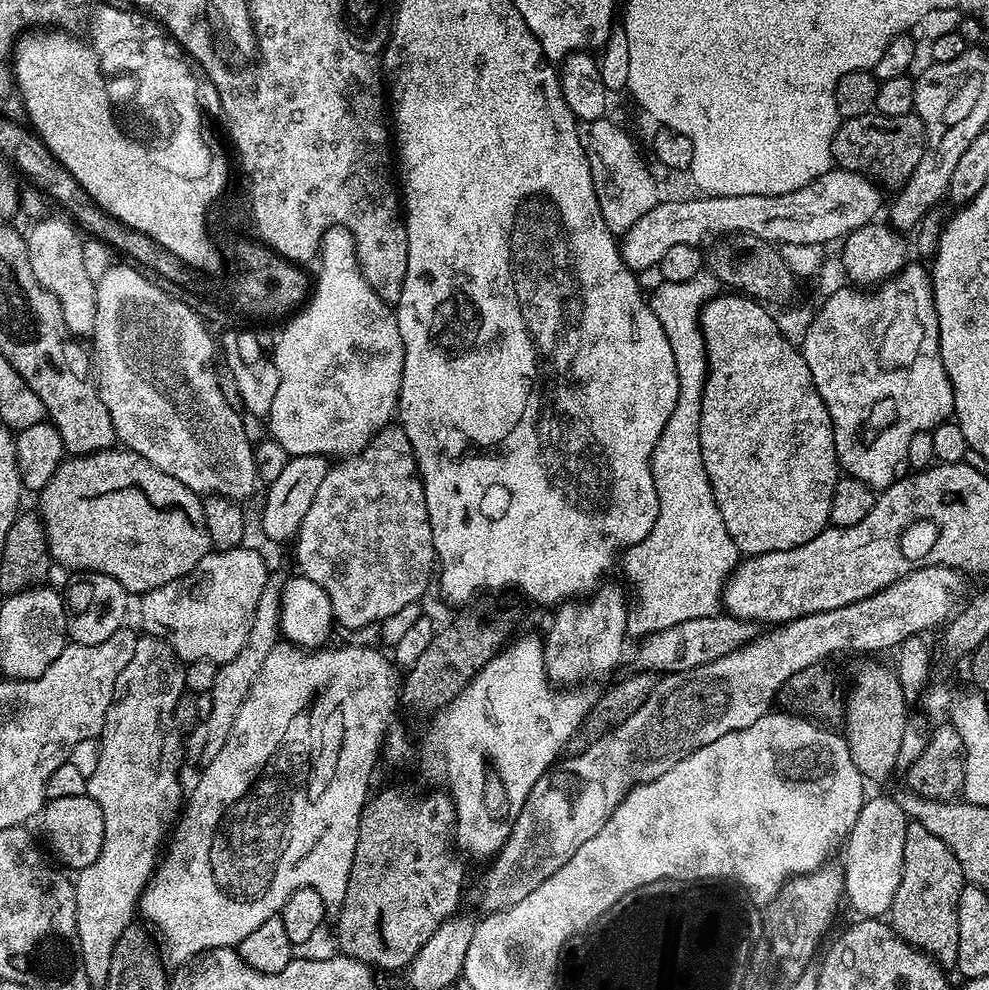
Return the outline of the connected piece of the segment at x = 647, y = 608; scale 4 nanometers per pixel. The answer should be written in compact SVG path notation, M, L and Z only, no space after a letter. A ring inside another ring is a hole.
M707 270L690 278L690 282L660 282L650 292L652 312L658 322L662 322L666 342L670 342L670 350L674 350L674 362L678 366L678 402L674 402L674 414L670 414L670 422L666 422L662 438L658 438L658 446L654 446L652 455L652 477L654 490L658 494L658 518L654 522L654 530L650 530L642 542L625 548L622 553L624 576L636 587L636 604L634 600L634 611L628 621L628 634L632 638L670 630L694 618L717 615L722 608L724 583L730 579L742 559L738 546L726 530L726 522L722 522L722 514L718 510L718 502L712 493L712 483L702 458L700 441L702 394L708 377L708 355L700 329L700 311L717 292L718 281Z

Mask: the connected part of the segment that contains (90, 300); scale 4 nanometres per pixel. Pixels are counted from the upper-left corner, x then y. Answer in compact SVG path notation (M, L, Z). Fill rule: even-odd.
M50 218L37 219L32 229L27 229L28 257L30 266L34 270L34 278L58 300L62 308L62 318L68 329L77 338L91 337L94 330L94 314L96 313L96 281L87 276L82 263L82 236L67 219L50 220Z

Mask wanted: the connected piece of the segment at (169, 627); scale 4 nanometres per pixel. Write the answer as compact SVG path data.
M248 547L209 551L190 574L143 593L139 631L166 641L181 661L229 663L245 645L258 600L270 579L263 554Z

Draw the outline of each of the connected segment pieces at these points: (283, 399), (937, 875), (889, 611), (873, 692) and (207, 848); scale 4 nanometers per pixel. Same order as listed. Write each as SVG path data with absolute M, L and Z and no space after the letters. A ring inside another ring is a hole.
M335 226L325 230L320 239L318 261L320 265L314 272L314 283L310 288L310 295L306 303L299 310L292 313L283 321L284 329L276 336L276 345L270 352L270 359L280 375L277 394L274 395L273 405L266 417L268 423L267 435L282 446L282 450L288 452L289 457L294 456L326 456L329 458L347 458L360 452L376 436L377 432L389 427L393 423L400 403L400 387L402 386L402 366L404 365L404 347L402 346L402 334L398 334L398 322L393 305L384 300L366 282L366 278L360 273L360 265L356 259L356 244L352 235L345 228Z
M915 822L909 823L902 882L898 886L898 894L894 894L890 923L907 944L913 944L941 966L952 966L956 962L958 898L965 883L958 858L947 848L946 842L930 834L926 827Z
M941 564L916 568L906 574L906 578L886 586L886 590L870 598L850 602L850 606L842 606L838 610L826 610L797 620L787 620L784 624L761 631L755 640L726 654L726 658L706 662L685 672L661 675L653 683L642 706L638 706L635 712L621 720L616 727L585 743L581 752L576 752L573 756L565 755L542 778L538 778L538 782L534 782L534 790L530 790L506 842L489 863L493 864L489 866L488 873L484 876L484 885L480 888L483 911L501 912L514 906L514 902L522 902L522 898L526 898L530 890L540 886L546 878L550 878L550 874L554 874L554 870L574 858L574 850L590 842L590 838L594 838L594 834L598 834L598 830L606 826L608 815L620 805L631 788L638 784L649 784L654 778L666 774L666 770L678 766L678 762L682 762L702 746L710 746L710 742L722 738L722 734L754 726L758 718L768 715L780 695L781 686L794 678L794 674L806 670L806 666L827 661L827 656L832 656L835 652L880 654L876 652L884 652L887 648L896 650L911 635L927 633L927 628L939 629L965 599L964 580L965 577L955 568L944 568Z
M868 658L856 668L852 676L852 689L846 692L846 707L842 712L842 735L854 758L854 766L865 781L884 780L897 771L896 755L902 738L908 730L910 705L904 700L897 673L879 664L879 659Z
M279 642L274 646L254 678L222 750L218 750L218 754L214 754L214 758L203 765L204 773L197 778L192 793L189 796L187 793L186 803L175 821L170 843L157 863L147 887L141 892L138 903L139 915L144 915L145 922L153 924L160 935L158 948L162 953L163 963L169 969L179 968L201 952L209 952L215 948L236 948L242 938L246 938L246 934L253 932L257 926L262 926L266 918L280 914L284 904L299 888L316 890L321 895L329 917L334 918L340 913L340 907L346 898L346 882L350 882L350 866L354 866L354 850L358 846L358 822L364 805L370 799L368 779L372 776L376 755L379 752L381 755L382 745L390 728L388 719L391 718L401 695L402 680L400 676L396 677L396 664L387 655L384 657L384 652L379 647L363 648L360 644L348 644L345 648L332 647L301 650L297 645L287 642Z

